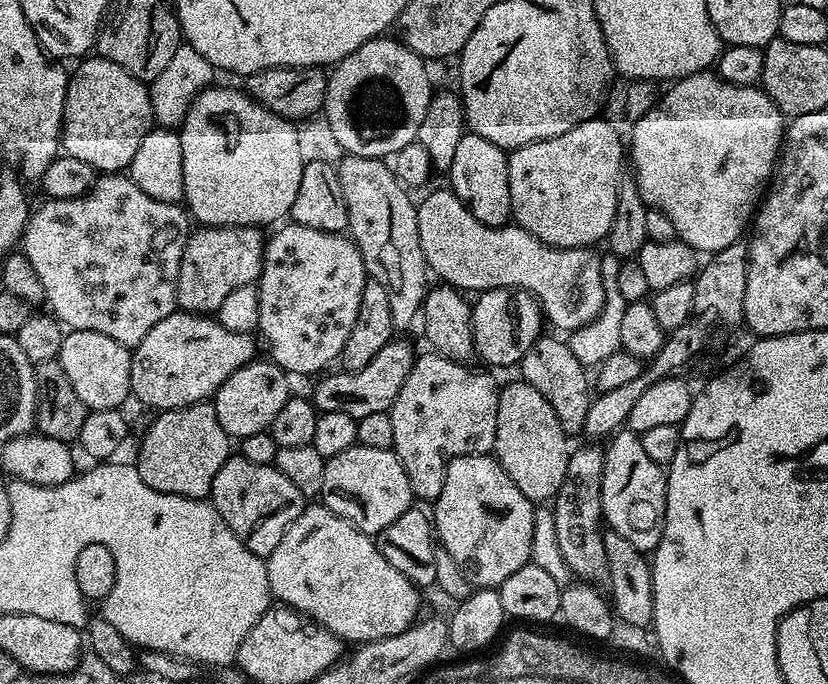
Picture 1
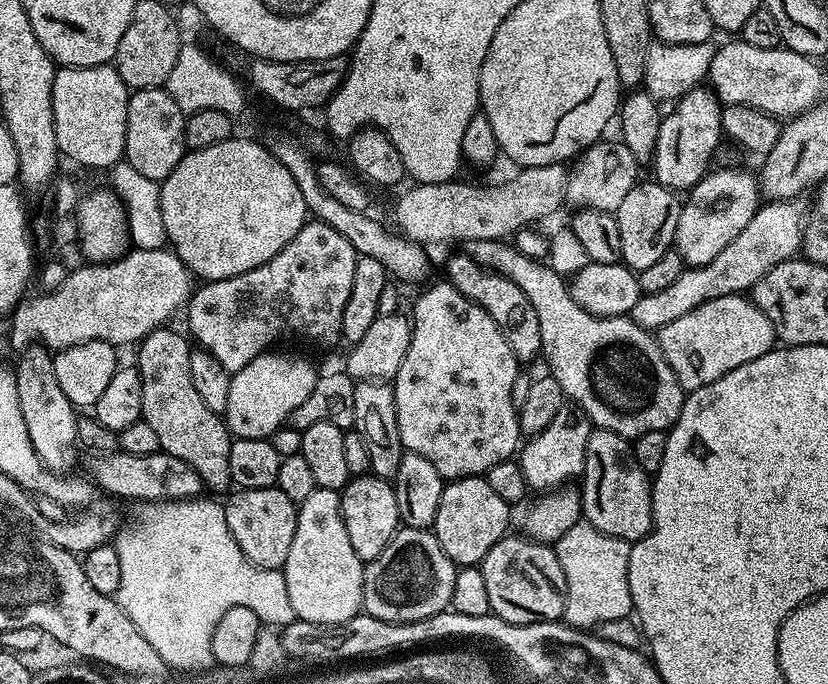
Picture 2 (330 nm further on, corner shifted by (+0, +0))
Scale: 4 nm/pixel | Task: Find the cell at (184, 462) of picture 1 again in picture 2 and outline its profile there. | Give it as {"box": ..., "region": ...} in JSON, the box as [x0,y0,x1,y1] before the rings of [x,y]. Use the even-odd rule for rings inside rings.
{"box":[134,326,233,493],"region":[[[165,326],[156,328],[149,336],[139,341],[140,357],[134,361],[134,364],[142,382],[142,418],[153,428],[154,434],[158,434],[161,452],[168,452],[174,458],[182,458],[182,462],[189,464],[200,475],[205,489],[213,488],[216,492],[227,493],[233,487],[230,478],[230,446],[233,437],[221,413],[212,412],[210,406],[202,402],[198,390],[194,390],[194,382],[190,378],[190,362],[194,348],[189,337],[181,332],[175,332],[172,326]]]}

